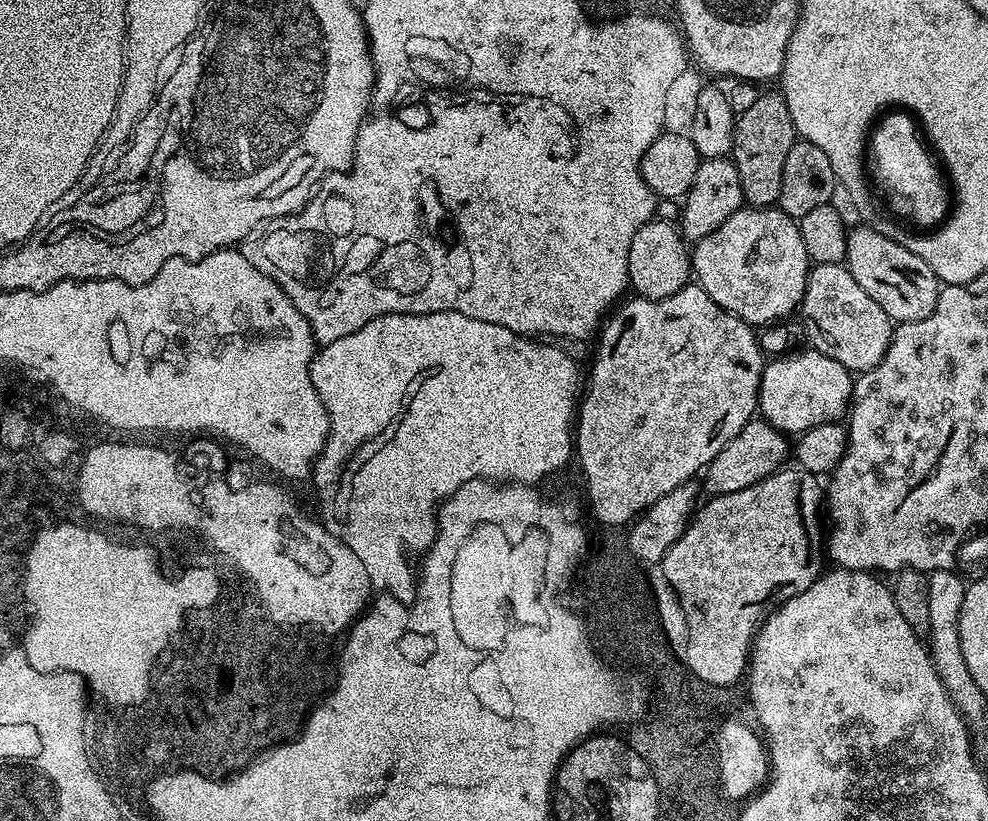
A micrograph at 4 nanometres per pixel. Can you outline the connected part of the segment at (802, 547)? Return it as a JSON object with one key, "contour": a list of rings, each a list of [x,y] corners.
{"contour":[[[781,466],[777,468],[775,472],[770,473],[766,478],[754,482],[754,486],[734,490],[734,494],[713,495],[708,498],[712,500],[706,501],[705,504],[703,501],[690,523],[685,527],[684,532],[678,538],[678,542],[674,542],[674,546],[670,546],[670,550],[658,565],[659,571],[663,572],[666,582],[676,592],[676,596],[689,618],[688,635],[683,640],[682,645],[682,661],[685,667],[696,674],[703,683],[725,683],[741,679],[750,664],[753,639],[765,617],[777,606],[786,603],[798,594],[802,594],[802,590],[806,590],[822,575],[822,569],[825,567],[823,564],[826,564],[826,540],[822,535],[822,528],[820,532],[820,520],[822,524],[822,480],[817,473],[807,472],[802,467],[788,467]]]}

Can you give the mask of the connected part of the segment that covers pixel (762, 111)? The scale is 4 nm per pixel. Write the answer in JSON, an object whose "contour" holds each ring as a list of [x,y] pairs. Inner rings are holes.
{"contour":[[[765,91],[750,106],[750,110],[739,113],[736,126],[732,130],[732,150],[730,158],[738,170],[742,182],[744,204],[753,208],[773,207],[780,199],[782,190],[782,169],[786,166],[786,157],[797,142],[794,118],[786,106],[779,91]]]}

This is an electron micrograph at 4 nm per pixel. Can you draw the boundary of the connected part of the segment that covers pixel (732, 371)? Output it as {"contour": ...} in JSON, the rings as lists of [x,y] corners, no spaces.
{"contour":[[[687,286],[661,300],[633,299],[629,304],[621,303],[607,317],[599,333],[600,345],[596,348],[596,361],[592,364],[592,381],[588,384],[588,393],[585,396],[583,393],[579,401],[578,419],[574,424],[574,451],[580,461],[582,480],[586,485],[586,495],[593,517],[601,525],[602,523],[627,525],[635,521],[666,494],[670,494],[670,490],[689,483],[695,472],[703,473],[708,463],[757,415],[760,379],[766,363],[766,357],[760,351],[760,342],[753,325],[747,324],[746,321],[727,312],[722,306],[718,306],[718,302],[714,302],[714,298],[710,298],[710,294],[706,294],[706,290],[702,287]]]}

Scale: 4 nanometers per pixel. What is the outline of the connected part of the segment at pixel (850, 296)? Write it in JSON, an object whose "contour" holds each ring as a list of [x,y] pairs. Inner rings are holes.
{"contour":[[[818,264],[809,271],[798,316],[804,319],[804,328],[808,331],[809,342],[812,343],[809,345],[815,351],[826,354],[826,358],[842,362],[842,366],[846,366],[853,374],[868,372],[878,366],[892,341],[894,321],[888,317],[886,310],[882,310],[882,306],[878,306],[878,302],[874,302],[874,298],[870,298],[870,294],[866,294],[866,290],[862,290],[862,286],[858,286],[858,282],[854,282],[844,264]]]}

